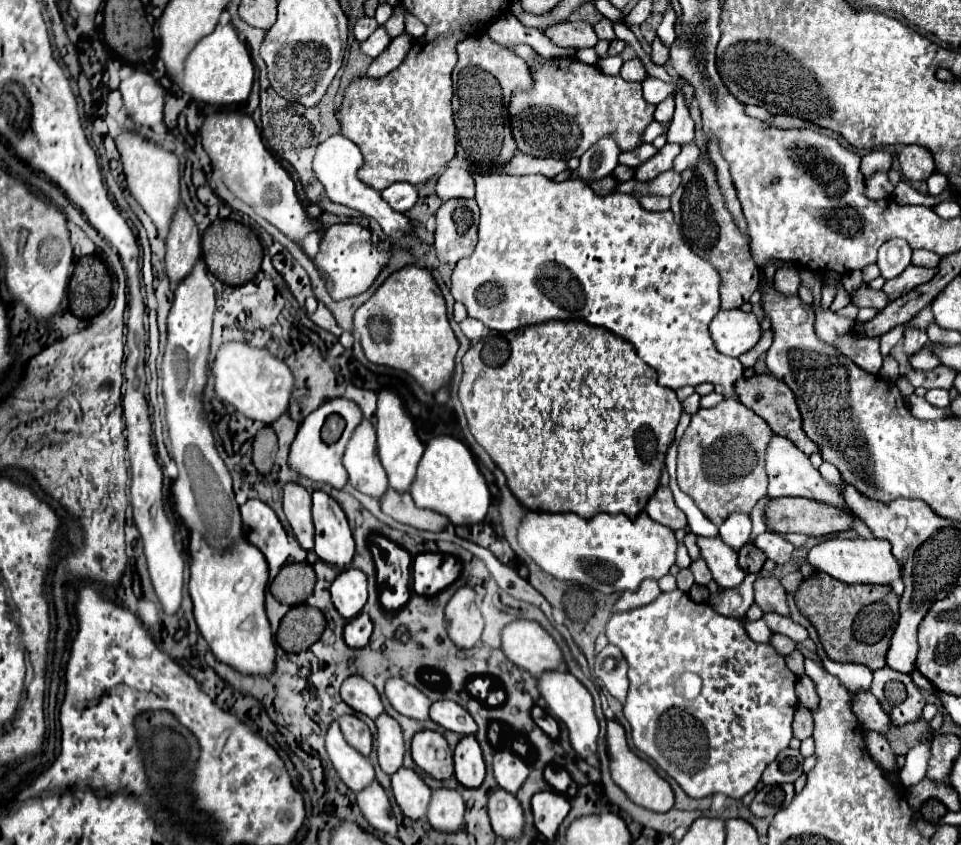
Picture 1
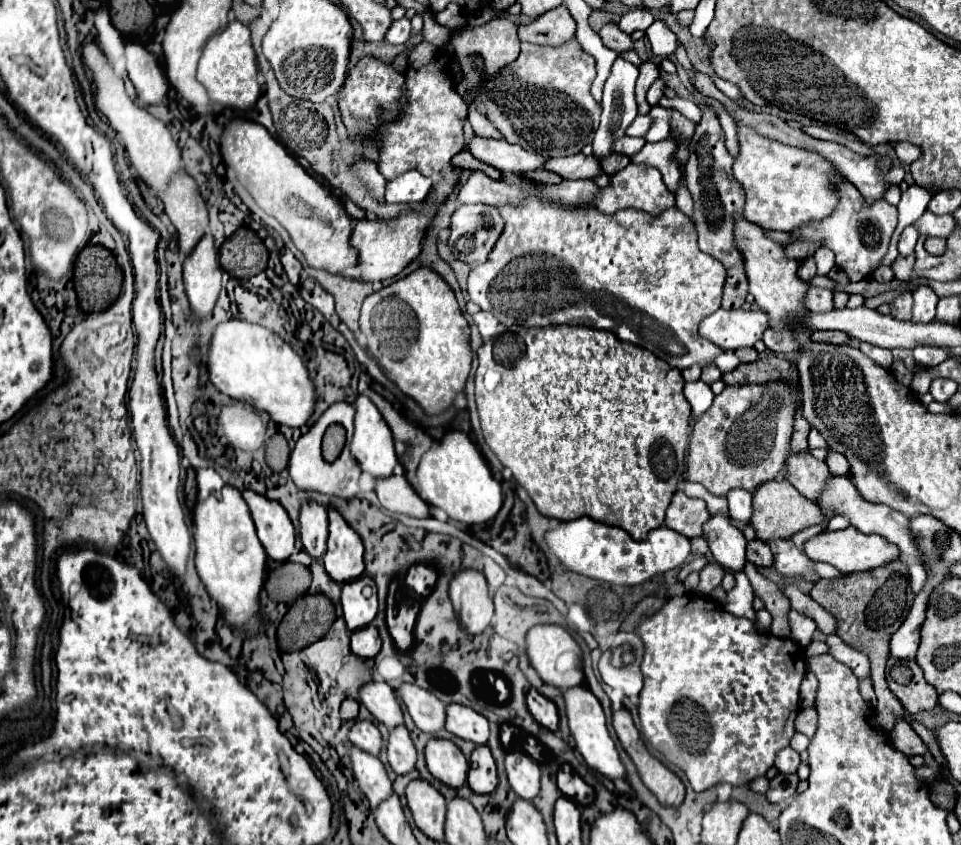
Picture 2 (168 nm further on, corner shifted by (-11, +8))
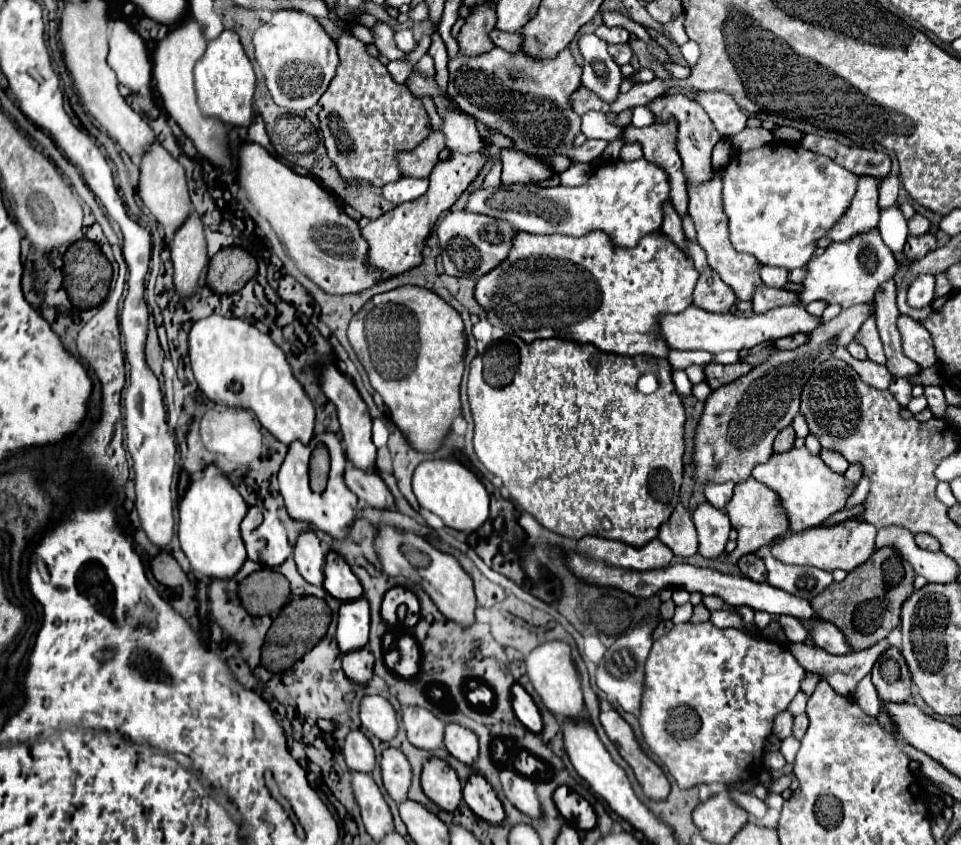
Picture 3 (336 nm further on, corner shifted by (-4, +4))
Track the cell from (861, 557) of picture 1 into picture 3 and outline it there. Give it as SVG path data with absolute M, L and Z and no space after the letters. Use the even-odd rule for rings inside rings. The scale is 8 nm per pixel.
M847 519L831 527L813 527L801 533L785 533L777 541L773 541L771 555L787 565L811 565L825 571L835 571L835 569L851 571L863 565L867 557L871 557L871 553L875 551L875 535L877 529L871 523L859 519Z

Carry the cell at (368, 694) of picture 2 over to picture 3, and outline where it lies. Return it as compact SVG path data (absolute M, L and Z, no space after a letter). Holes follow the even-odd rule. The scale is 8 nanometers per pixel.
M367 695L361 701L361 725L381 741L397 735L397 715L391 703L379 695Z

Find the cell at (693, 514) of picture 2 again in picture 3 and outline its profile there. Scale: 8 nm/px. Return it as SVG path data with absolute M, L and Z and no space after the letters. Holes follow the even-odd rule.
M683 507L675 509L671 519L661 525L659 539L677 557L691 557L697 553L697 531L691 521L691 513Z

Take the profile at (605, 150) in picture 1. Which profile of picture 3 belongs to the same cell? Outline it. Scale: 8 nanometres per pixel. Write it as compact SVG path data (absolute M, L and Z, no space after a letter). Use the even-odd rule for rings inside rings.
M587 33L579 37L579 53L583 55L583 87L599 95L603 101L615 101L623 75L619 65L607 53L607 43L597 35Z

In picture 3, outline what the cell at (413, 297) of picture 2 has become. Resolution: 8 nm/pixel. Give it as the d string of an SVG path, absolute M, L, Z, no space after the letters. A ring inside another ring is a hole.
M405 285L369 299L351 319L347 335L357 359L361 361L361 365L369 375L371 387L381 395L385 407L389 407L391 421L403 433L407 443L415 451L435 453L449 435L453 419L461 415L459 385L465 369L463 357L467 347L461 315L429 289ZM401 307L409 309L411 313L401 313ZM415 323L417 323L417 337L415 337Z

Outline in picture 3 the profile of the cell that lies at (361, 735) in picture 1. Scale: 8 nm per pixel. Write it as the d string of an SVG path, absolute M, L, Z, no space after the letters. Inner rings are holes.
M351 731L343 745L345 763L351 771L371 773L375 767L375 751L369 739L361 731Z

